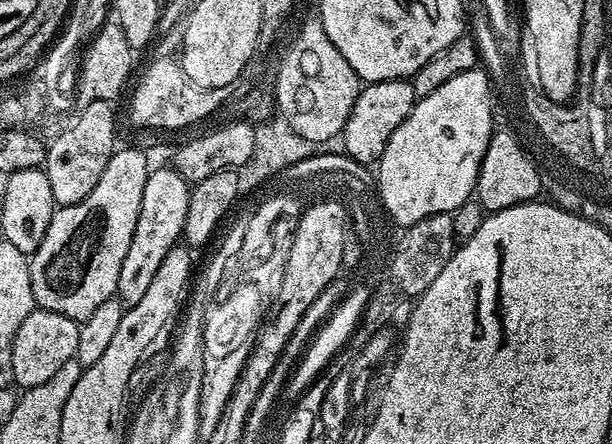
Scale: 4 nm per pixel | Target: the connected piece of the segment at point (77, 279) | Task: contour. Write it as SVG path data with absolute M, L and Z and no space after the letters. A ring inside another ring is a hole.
M135 145L127 146L124 148L121 146L119 149L113 150L111 157L108 158L108 164L102 169L101 176L98 177L98 183L94 185L94 189L90 189L90 193L85 199L69 207L53 210L52 220L46 229L46 235L42 237L42 241L46 241L46 243L40 243L28 261L32 298L37 308L62 313L62 317L83 321L86 317L90 317L90 313L94 313L94 309L98 309L98 305L102 305L102 301L111 299L116 295L118 273L122 273L122 261L126 261L126 249L130 249L130 241L134 235L134 225L138 219L142 203L142 189L148 180L150 170L148 159L144 156L147 154ZM84 219L94 221L94 225L90 225L90 233L86 235L84 229L82 229L82 241L70 241L70 243L80 247L78 263L76 263L76 259L62 259L60 257L60 251L78 251L78 249L42 249L42 245L52 245L56 239L66 241L66 237L70 237L70 233L74 233ZM40 275L52 275L52 283L56 283L56 285L50 287L48 283L42 283Z

